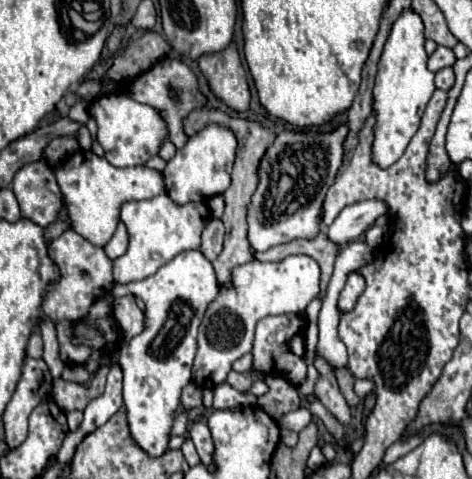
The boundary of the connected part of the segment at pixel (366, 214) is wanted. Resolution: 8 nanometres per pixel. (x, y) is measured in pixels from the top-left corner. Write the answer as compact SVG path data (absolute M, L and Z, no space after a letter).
M366 200L346 206L336 216L334 224L328 228L328 238L342 248L346 246L346 242L352 242L362 236L362 232L366 232L376 222L376 218L386 212L388 206L384 200Z

